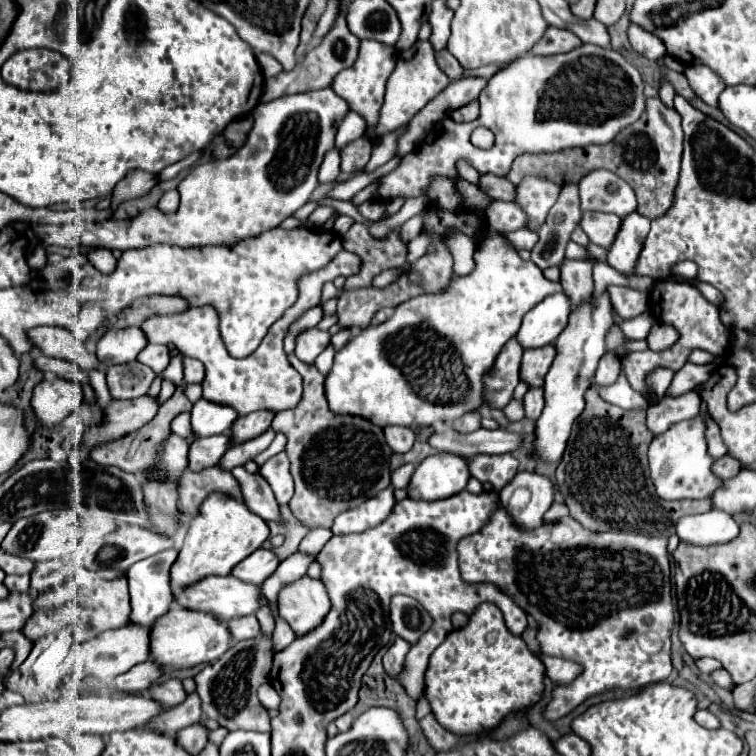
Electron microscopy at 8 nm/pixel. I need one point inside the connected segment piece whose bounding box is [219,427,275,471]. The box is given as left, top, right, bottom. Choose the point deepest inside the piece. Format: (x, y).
(239, 454)

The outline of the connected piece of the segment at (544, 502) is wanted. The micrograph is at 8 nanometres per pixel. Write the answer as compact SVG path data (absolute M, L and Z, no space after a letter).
M519 471L501 491L501 505L523 531L537 529L553 503L553 483L537 473Z

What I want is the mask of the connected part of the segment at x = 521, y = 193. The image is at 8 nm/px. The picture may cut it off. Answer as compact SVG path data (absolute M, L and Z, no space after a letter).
M527 177L527 181L517 185L515 203L527 213L527 229L537 231L543 225L549 209L557 201L559 191L559 185L543 181L543 177Z

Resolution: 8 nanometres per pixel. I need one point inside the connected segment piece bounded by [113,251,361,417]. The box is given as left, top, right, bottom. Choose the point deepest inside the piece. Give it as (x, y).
(265, 380)

